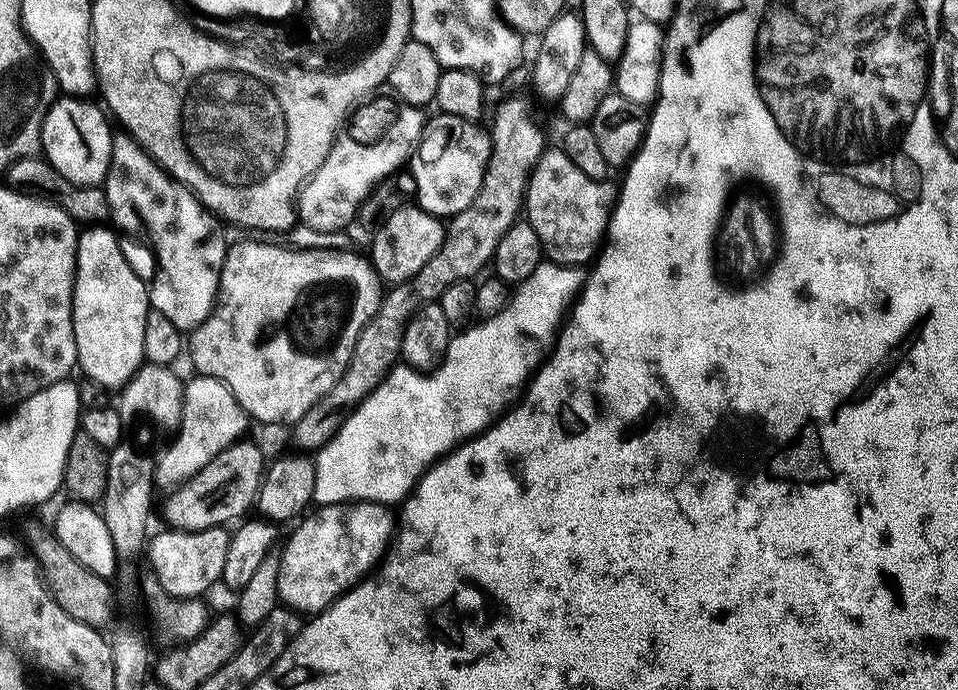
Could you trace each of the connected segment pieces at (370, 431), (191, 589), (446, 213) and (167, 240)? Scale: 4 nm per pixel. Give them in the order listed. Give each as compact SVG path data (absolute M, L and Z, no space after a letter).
M541 262L530 278L515 285L507 306L501 312L489 320L476 322L465 332L457 331L448 342L444 359L435 368L424 371L407 366L393 367L384 381L345 415L344 424L332 441L315 453L313 501L320 506L348 506L353 502L399 505L416 487L416 481L441 456L447 456L453 448L480 435L513 403L514 397L525 387L526 381L551 349L574 297L584 287L585 279L583 267Z
M227 527L207 528L197 532L181 532L167 530L160 532L156 537L149 539L146 544L146 553L152 562L151 571L160 580L165 593L169 597L200 598L207 588L221 583L222 566L226 566L226 550L230 532Z
M445 112L435 115L423 125L410 171L416 183L415 203L432 216L451 218L474 202L492 153L492 137L479 123Z
M127 134L117 135L113 139L112 161L102 187L108 199L111 223L117 229L125 228L128 232L144 231L152 243L157 272L156 281L151 281L148 290L151 307L166 314L166 318L170 318L170 322L174 322L174 326L178 326L180 332L191 333L192 329L198 327L212 312L212 306L216 302L216 291L220 289L222 262L229 249L229 245L224 244L221 221L207 211L187 188L176 183L159 164L152 161Z

